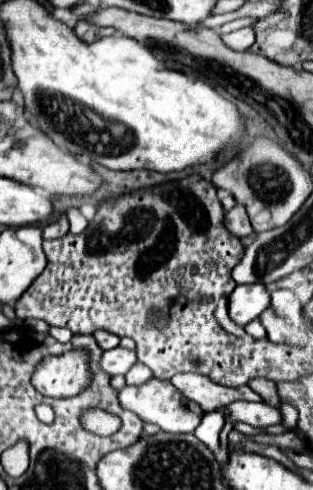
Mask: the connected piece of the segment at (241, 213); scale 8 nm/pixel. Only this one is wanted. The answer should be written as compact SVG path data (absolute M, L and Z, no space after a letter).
M236 205L234 209L230 209L226 213L224 221L226 221L226 229L236 237L246 237L246 235L254 233L254 229L252 229L252 225L248 221L248 213L246 213L246 209L242 205Z

